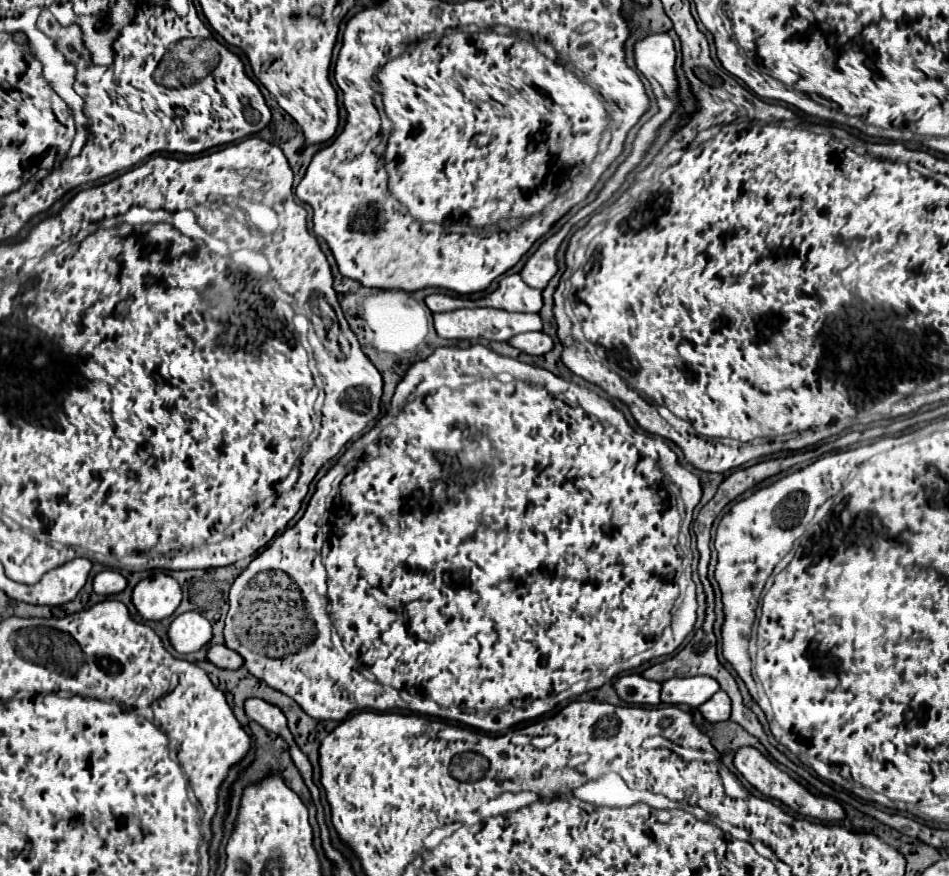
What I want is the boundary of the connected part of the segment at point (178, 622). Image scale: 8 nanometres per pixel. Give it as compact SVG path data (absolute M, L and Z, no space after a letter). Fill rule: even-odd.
M185 612L169 626L169 640L179 654L199 652L213 638L211 624L199 612Z

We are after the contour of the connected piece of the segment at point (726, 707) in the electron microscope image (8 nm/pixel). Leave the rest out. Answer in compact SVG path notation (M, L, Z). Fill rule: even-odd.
M719 690L713 698L709 698L705 704L699 706L701 714L705 720L709 722L723 722L723 720L729 720L731 716L731 698Z

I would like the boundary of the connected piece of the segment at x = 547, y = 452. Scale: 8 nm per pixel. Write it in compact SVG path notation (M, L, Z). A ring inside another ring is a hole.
M475 344L475 346L469 346L469 348L465 348L465 350L463 350L463 348L455 348L455 347L454 347L454 346L450 346L450 347L438 347L438 348L437 348L437 349L435 349L435 351L434 351L434 352L433 352L433 353L432 353L432 354L431 354L431 355L430 355L430 356L429 356L429 357L428 357L428 358L426 358L426 359L425 359L425 360L421 360L421 361L418 361L418 362L416 362L416 363L414 363L414 364L412 364L412 365L411 365L411 366L410 366L410 367L409 367L409 369L408 369L408 370L407 370L407 372L406 372L406 373L405 373L405 375L404 375L404 377L403 377L403 379L402 379L402 380L401 380L401 381L400 381L400 382L399 382L399 384L397 384L397 387L396 387L396 389L395 389L395 393L394 393L394 395L393 395L393 397L392 397L392 399L391 399L391 402L390 402L390 405L389 405L389 407L388 407L388 408L387 408L387 409L386 409L386 414L385 414L385 416L383 416L383 418L381 418L381 420L379 420L379 422L377 422L377 424L375 424L375 426L373 426L373 428L371 428L371 430L369 430L369 434L367 434L367 436L365 436L365 438L359 438L359 440L355 440L355 442L353 442L353 444L351 444L351 446L349 446L349 448L347 448L347 450L345 450L345 454L343 454L343 456L341 456L341 457L340 457L340 458L339 458L339 460L338 460L338 461L337 461L337 463L336 463L336 464L335 464L335 466L334 466L334 467L333 467L333 468L332 468L332 469L331 469L331 470L330 470L330 471L329 471L329 472L328 472L328 473L327 473L327 474L326 474L326 475L325 475L325 476L324 476L324 477L323 477L323 478L321 478L321 479L320 479L320 480L319 480L319 482L318 482L318 483L317 483L317 485L316 485L316 490L315 490L315 493L314 493L314 494L313 494L313 496L312 496L312 498L311 498L311 499L310 499L310 501L309 501L309 504L308 504L308 506L307 506L307 510L305 510L305 514L303 514L303 518L301 518L301 520L299 520L299 522L297 522L297 524L295 524L295 526L291 526L291 528L285 528L285 530L283 530L283 532L281 532L281 534L279 534L279 536L277 536L277 538L275 538L275 542L273 542L273 544L271 544L271 546L269 546L269 548L265 548L265 550L263 550L263 552L261 552L261 554L257 554L257 558L255 558L255 560L253 560L253 562L251 562L251 564L249 564L249 566L247 566L247 568L245 568L245 570L243 570L243 572L241 572L241 574L239 574L239 576L237 576L237 580L235 580L235 582L233 582L233 586L231 586L231 592L229 592L229 612L227 612L227 618L225 618L225 644L227 644L227 646L229 646L229 648L231 648L231 650L235 650L235 652L239 652L239 654L241 654L241 656L243 656L243 660L245 660L245 668L247 668L247 670L249 670L249 672L251 672L251 674L253 674L253 676L257 676L257 678L259 678L259 680L263 680L263 682L267 682L267 684L269 684L269 686L271 686L271 688L275 688L275 690L279 690L279 692L283 692L283 694L287 694L287 696L291 696L291 698L293 698L293 700L295 700L295 702L297 702L297 704L299 704L299 706L301 706L301 708L303 708L303 710L305 710L305 712L307 712L307 714L309 714L309 716L311 716L311 718L317 718L317 720L335 720L335 721L342 721L342 720L345 720L345 718L347 718L347 716L349 716L349 714L353 714L353 712L359 712L359 710L377 710L377 712L385 712L385 710L393 710L393 708L405 708L405 710L411 710L411 712L417 712L417 714L427 714L427 716L439 716L439 718L445 718L445 720L455 720L455 722L461 722L461 724L462 724L462 725L464 725L464 726L465 726L465 725L467 725L467 726L469 726L469 727L471 727L471 728L474 728L474 729L476 729L476 730L479 730L479 731L483 731L483 732L485 732L485 733L491 733L491 734L495 734L495 733L497 733L497 734L498 734L498 733L501 733L501 732L504 732L504 731L506 731L506 730L507 730L507 728L511 728L511 726L515 726L515 724L519 724L519 722L525 722L525 720L535 720L535 719L537 719L537 718L539 718L539 716L543 716L543 714L547 714L547 712L551 712L551 710L553 710L553 708L555 708L555 706L557 706L557 705L558 705L558 704L559 704L559 703L560 703L560 702L562 702L562 701L565 701L565 700L575 700L575 699L576 699L576 698L577 698L577 697L578 697L578 696L580 696L580 695L581 695L581 694L582 694L582 693L583 693L583 692L585 692L585 691L587 691L587 690L589 690L589 689L593 689L593 690L595 690L595 688L601 688L601 686L603 686L603 684L605 684L605 682L609 682L609 680L613 680L613 678L615 678L615 676L618 676L618 674L620 674L620 673L622 673L622 672L624 672L624 671L628 671L628 670L632 670L632 669L634 669L634 668L636 668L636 667L638 667L638 666L640 666L640 665L641 665L641 664L643 664L643 663L645 663L645 662L648 662L648 661L650 661L650 660L651 660L651 659L653 659L653 658L654 658L654 657L661 657L661 656L665 656L665 655L669 655L669 654L671 654L671 652L673 652L673 650L675 650L675 648L677 648L677 646L679 646L679 644L681 644L681 642L683 642L683 640L685 640L685 638L687 638L687 634L689 634L689 632L691 632L691 630L693 630L693 626L695 626L695 620L697 620L697 596L696 596L696 585L695 585L695 583L694 583L694 581L693 581L693 580L692 580L692 579L691 579L691 578L692 578L692 560L693 560L693 552L692 552L692 549L691 549L691 537L690 537L690 534L689 534L689 533L690 533L690 527L691 527L691 524L692 524L692 521L693 521L693 515L691 515L691 514L693 514L693 508L695 508L695 506L697 506L697 504L699 504L699 500L701 500L701 496L703 496L703 488L701 488L701 482L699 482L699 478L697 478L697 476L695 476L695 474L693 474L693 472L689 472L689 470L687 470L687 468L685 468L685 466L681 466L681 464L679 464L679 460L677 460L677 456L675 456L675 452L673 452L673 450L671 450L671 448L669 448L669 446L667 446L667 444L665 444L665 441L664 441L664 439L662 439L662 438L657 438L657 437L655 437L655 436L651 436L651 435L649 435L649 434L646 434L646 433L638 433L638 432L636 432L636 431L635 431L635 430L634 430L634 429L633 429L633 428L632 428L632 427L631 427L631 426L629 426L629 423L628 423L628 422L627 422L627 420L626 420L626 418L625 418L625 416L624 416L624 415L623 415L623 414L622 414L622 412L620 412L620 411L619 411L619 410L618 410L618 409L616 409L616 408L615 408L615 407L614 407L614 406L613 406L613 405L612 405L612 403L611 403L611 402L610 402L610 401L609 401L609 399L606 399L606 398L603 398L603 397L600 397L600 396L599 396L599 394L595 394L595 392L593 392L593 390L589 390L589 388L583 388L583 386L579 386L579 384L573 384L573 382L567 382L567 380L563 380L563 378L557 378L557 376L555 376L555 374L551 374L551 372L547 372L547 370L545 370L545 369L543 369L543 368L540 368L540 367L538 367L538 366L533 366L533 365L530 365L530 364L526 364L526 363L523 363L523 362L520 362L520 361L519 361L519 360L517 360L517 359L515 359L515 358L511 358L511 357L507 357L507 356L499 356L499 354L495 354L495 352L493 352L493 350L491 350L491 348L487 348L487 346L483 346L483 344ZM658 462L659 462L659 464L661 464L661 468L663 468L663 472L667 472L667 474L669 474L669 476L671 476L671 478L673 478L673 482L675 482L675 486L677 486L677 488L681 488L681 498L683 498L683 501L682 501L682 500L681 500L681 499L680 499L680 497L679 497L679 496L678 496L678 495L677 495L677 497L676 497L676 498L675 498L675 496L672 496L672 492L671 492L671 491L670 491L670 490L669 490L669 489L668 489L668 488L667 488L667 486L664 486L664 484L663 484L663 483L667 483L667 482L665 482L665 480L664 480L664 478L665 478L665 476L664 476L664 474L663 474L663 472L662 472L662 471L661 471L661 468L659 468L659 464L658 464Z

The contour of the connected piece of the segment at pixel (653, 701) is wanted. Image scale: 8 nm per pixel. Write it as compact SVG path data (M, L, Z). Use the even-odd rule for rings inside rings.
M629 674L619 680L615 680L615 690L619 698L627 704L639 704L639 706L659 706L659 694L661 684L643 678L641 674Z

